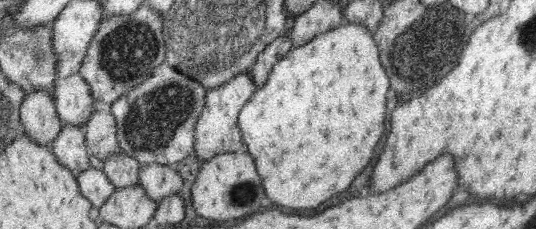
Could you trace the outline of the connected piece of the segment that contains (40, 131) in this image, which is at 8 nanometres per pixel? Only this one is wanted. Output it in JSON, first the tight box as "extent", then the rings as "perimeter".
{"extent":[21,91,64,148],"perimeter":[[[37,91],[36,93],[27,94],[25,101],[21,105],[21,123],[25,123],[25,133],[30,135],[30,139],[52,148],[53,141],[59,136],[64,126],[58,113],[57,100],[54,99],[54,93],[52,91]]]}

